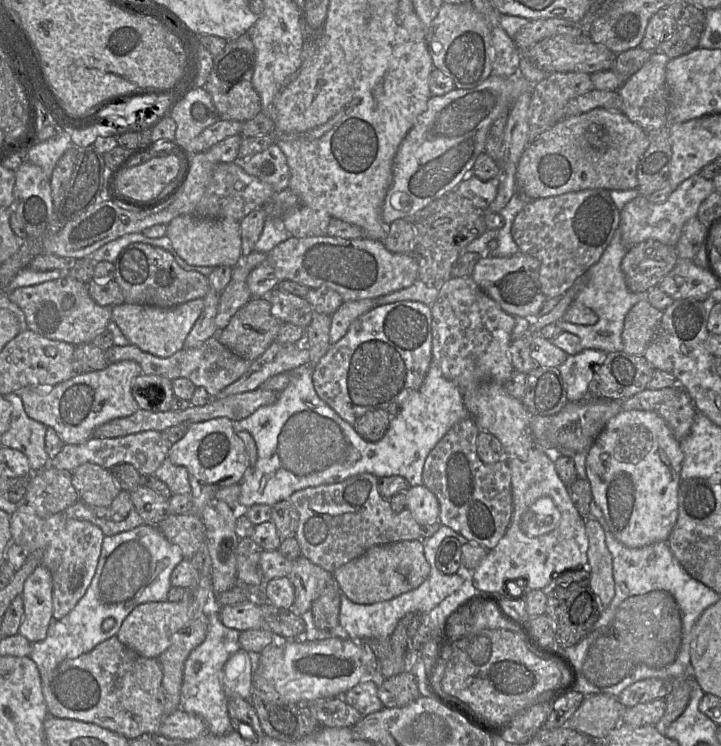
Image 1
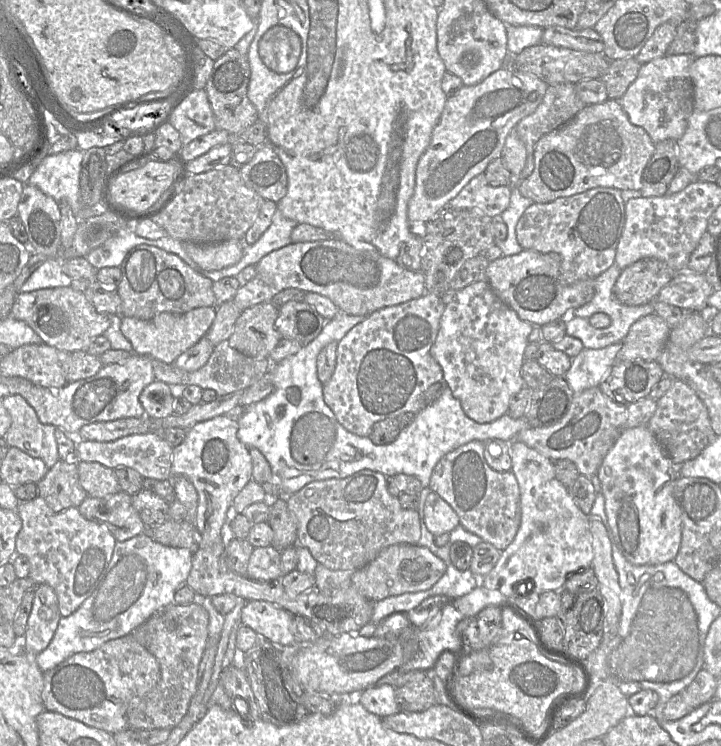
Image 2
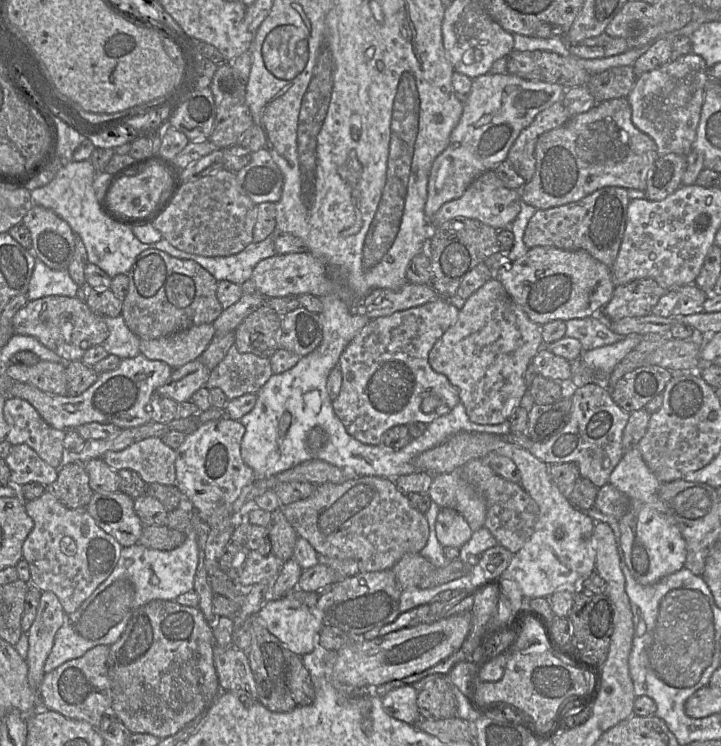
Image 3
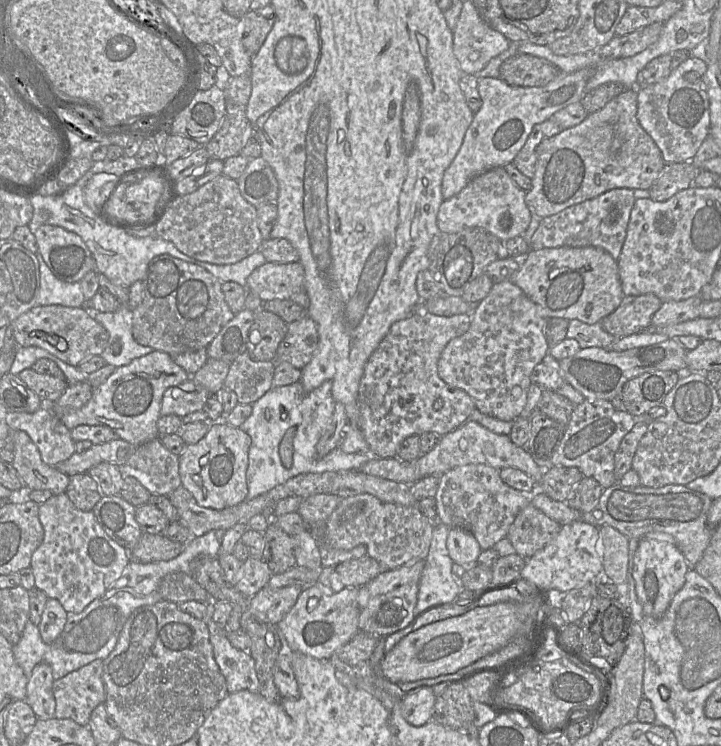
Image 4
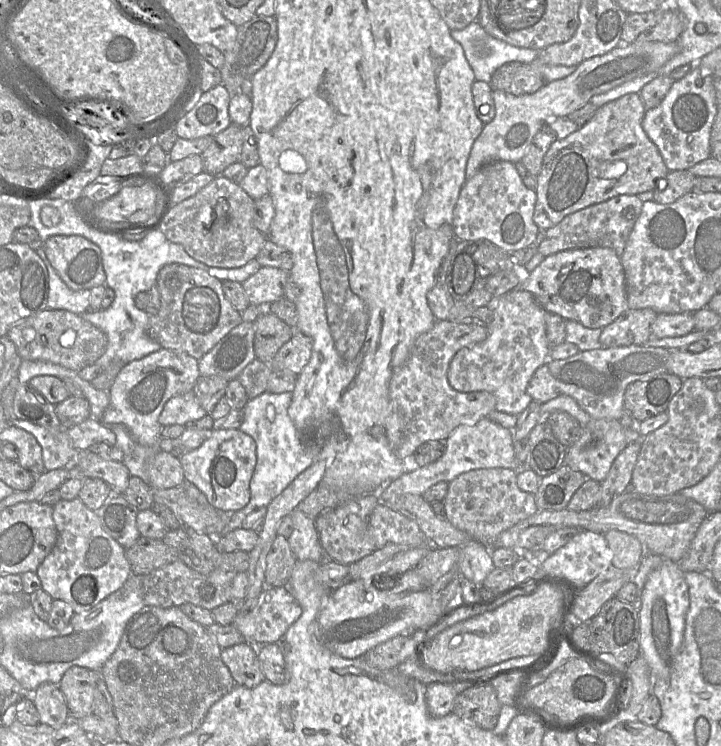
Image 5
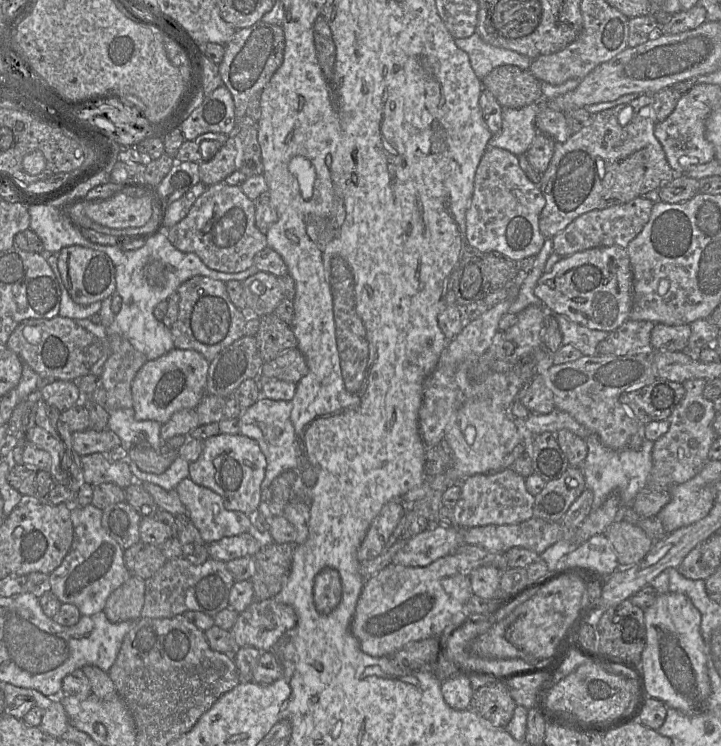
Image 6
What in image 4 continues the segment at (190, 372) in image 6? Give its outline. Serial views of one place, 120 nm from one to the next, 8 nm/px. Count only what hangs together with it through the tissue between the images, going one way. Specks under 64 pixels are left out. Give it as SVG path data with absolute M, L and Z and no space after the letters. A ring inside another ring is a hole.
M154 350L116 368L103 384L93 389L91 399L81 408L62 409L54 401L42 401L41 408L51 408L69 430L79 425L105 425L110 427L118 438L139 446L160 437L157 421L161 415L164 392L190 377L193 376L177 365L168 353Z

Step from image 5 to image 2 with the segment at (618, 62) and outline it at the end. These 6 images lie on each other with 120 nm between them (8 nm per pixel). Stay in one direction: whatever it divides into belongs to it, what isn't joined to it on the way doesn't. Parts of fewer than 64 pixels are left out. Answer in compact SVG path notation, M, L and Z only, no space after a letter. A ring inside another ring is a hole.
M501 68L496 72L489 75L486 79L482 82L471 85L471 86L462 86L460 90L458 90L453 96L448 97L443 112L440 116L439 122L434 127L431 135L431 141L425 152L421 155L417 167L416 167L416 174L415 174L415 187L412 197L408 202L408 209L407 209L407 217L410 221L411 225L411 233L412 233L412 224L414 222L424 224L426 223L435 213L437 213L441 208L448 205L449 201L457 196L457 194L462 190L462 188L469 183L469 181L484 173L488 164L496 159L500 158L505 140L512 129L516 127L516 125L526 116L530 115L535 111L538 105L541 103L546 91L548 88L548 84L544 81L538 79L533 75L529 75L526 73L522 73L517 71L513 68Z

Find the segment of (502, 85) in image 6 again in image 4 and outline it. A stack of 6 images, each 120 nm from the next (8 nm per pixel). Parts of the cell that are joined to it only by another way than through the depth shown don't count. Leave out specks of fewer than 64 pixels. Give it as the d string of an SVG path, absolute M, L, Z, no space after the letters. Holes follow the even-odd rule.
M518 52L502 63L499 77L511 86L543 87L562 74L549 60Z

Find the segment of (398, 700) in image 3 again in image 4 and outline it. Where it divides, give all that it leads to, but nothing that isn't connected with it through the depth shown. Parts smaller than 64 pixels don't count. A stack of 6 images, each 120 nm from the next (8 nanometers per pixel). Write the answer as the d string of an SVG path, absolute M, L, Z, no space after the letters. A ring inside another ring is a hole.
M430 686L414 689L401 699L405 720L413 726L422 726L432 719L436 696Z

